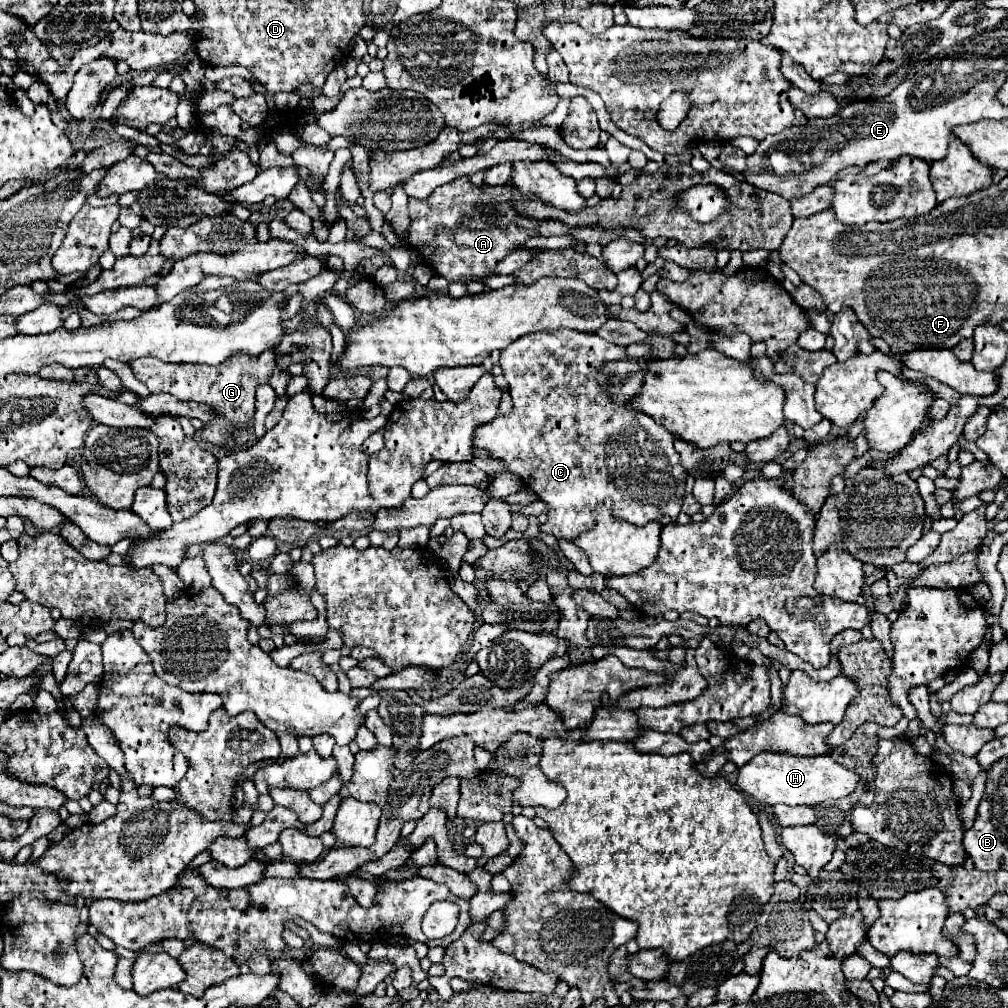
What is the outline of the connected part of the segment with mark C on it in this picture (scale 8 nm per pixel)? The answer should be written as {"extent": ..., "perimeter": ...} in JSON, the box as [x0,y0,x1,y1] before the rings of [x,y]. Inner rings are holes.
{"extent":[473,329,687,541],"perimeter":[[[559,329],[559,331],[539,331],[539,333],[531,333],[531,335],[523,335],[523,339],[517,339],[515,343],[509,343],[503,351],[501,351],[501,359],[499,359],[499,365],[503,369],[503,375],[505,379],[509,379],[509,391],[511,391],[511,397],[513,397],[513,411],[509,415],[497,415],[491,423],[487,425],[481,425],[477,427],[475,431],[475,437],[473,437],[473,443],[481,449],[487,449],[491,453],[491,457],[499,457],[507,463],[507,469],[515,475],[519,475],[537,495],[539,499],[543,499],[547,505],[549,505],[549,521],[543,523],[539,529],[543,533],[551,533],[555,537],[563,537],[567,541],[575,539],[579,533],[583,533],[583,528],[587,528],[586,531],[591,529],[594,524],[593,509],[601,503],[605,503],[607,499],[613,503],[611,507],[611,513],[619,519],[625,519],[629,523],[635,523],[637,527],[641,525],[647,525],[651,521],[657,521],[661,525],[667,525],[667,523],[675,523],[679,511],[681,511],[681,503],[683,503],[683,497],[685,497],[685,479],[687,479],[687,473],[685,469],[681,467],[681,459],[679,455],[675,453],[673,449],[673,441],[675,437],[665,429],[661,427],[659,423],[655,423],[655,419],[651,419],[649,415],[643,415],[643,411],[635,411],[631,409],[631,403],[635,401],[635,397],[639,395],[641,387],[643,387],[643,375],[645,375],[645,369],[629,375],[629,377],[611,377],[609,379],[609,385],[601,385],[599,383],[599,375],[603,375],[603,363],[607,361],[615,361],[615,359],[623,359],[627,357],[625,353],[611,353],[611,343],[607,343],[605,339],[601,339],[599,335],[595,333],[579,333],[579,331],[571,331],[571,329]]]}

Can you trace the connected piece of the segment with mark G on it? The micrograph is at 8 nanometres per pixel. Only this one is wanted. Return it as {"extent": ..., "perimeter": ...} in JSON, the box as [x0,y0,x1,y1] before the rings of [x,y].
{"extent":[129,351,275,447],"perimeter":[[[263,351],[259,357],[237,355],[221,363],[219,367],[209,365],[191,365],[191,363],[163,363],[159,359],[135,359],[129,363],[135,377],[147,385],[151,393],[169,393],[183,401],[205,403],[215,411],[213,419],[203,423],[201,439],[209,445],[223,447],[233,431],[247,427],[255,415],[255,389],[269,383],[269,377],[275,369],[275,351]]]}

